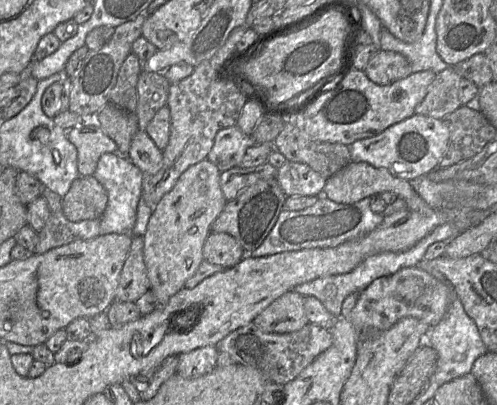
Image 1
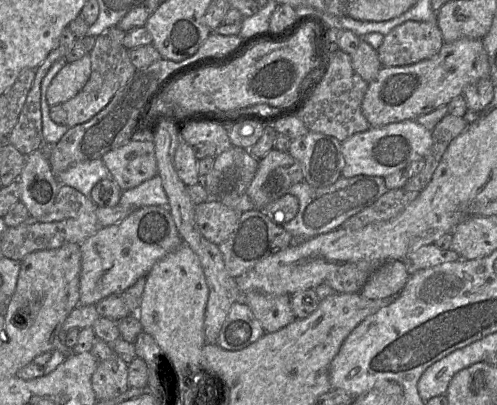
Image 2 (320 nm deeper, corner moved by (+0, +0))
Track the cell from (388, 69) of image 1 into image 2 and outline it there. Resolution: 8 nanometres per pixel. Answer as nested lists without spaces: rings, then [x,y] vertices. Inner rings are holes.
[[[409,20],[384,36],[377,53],[382,67],[406,66],[434,57],[443,44],[437,23]]]

